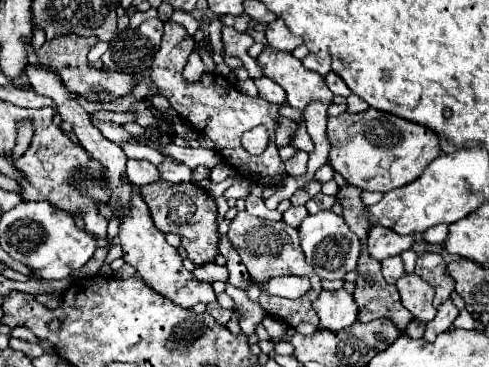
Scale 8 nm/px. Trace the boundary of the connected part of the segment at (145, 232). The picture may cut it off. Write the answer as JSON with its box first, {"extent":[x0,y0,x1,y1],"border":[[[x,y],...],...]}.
{"extent":[118,187,216,309],"border":[[[134,187],[134,199],[130,201],[128,215],[120,223],[118,237],[120,237],[120,245],[124,249],[124,261],[130,263],[132,267],[136,267],[142,281],[146,285],[150,285],[154,291],[158,291],[160,295],[166,295],[168,299],[172,299],[176,305],[180,305],[184,309],[190,309],[196,303],[208,305],[208,303],[216,301],[216,293],[214,293],[212,285],[206,281],[198,281],[190,271],[186,271],[182,267],[182,259],[176,251],[176,247],[172,247],[164,239],[164,233],[154,227],[154,221],[150,219],[150,211],[148,211],[146,201],[142,199],[142,193],[138,191],[138,187]]]}

